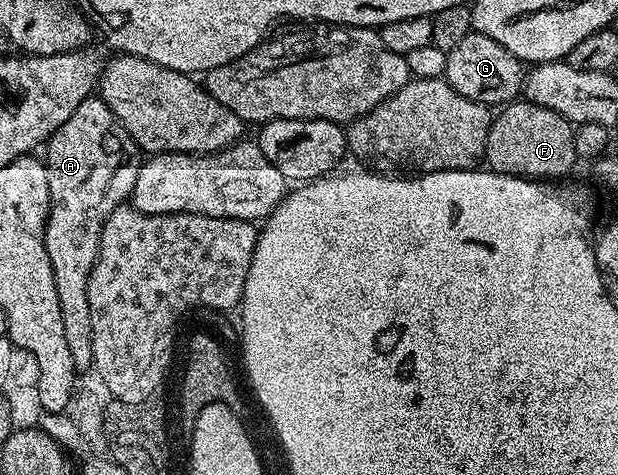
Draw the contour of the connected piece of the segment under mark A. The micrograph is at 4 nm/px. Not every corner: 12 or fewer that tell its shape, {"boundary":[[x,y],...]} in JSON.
{"boundary":[[100,97],[44,144],[63,334],[93,367],[87,281],[143,159]]}

